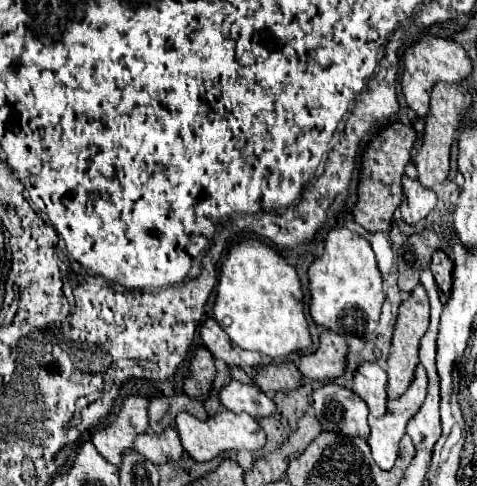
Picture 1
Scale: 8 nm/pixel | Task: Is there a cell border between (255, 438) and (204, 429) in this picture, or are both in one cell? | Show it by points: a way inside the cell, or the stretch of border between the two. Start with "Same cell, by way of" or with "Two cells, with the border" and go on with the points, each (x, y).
Same cell, by way of (204, 430)

